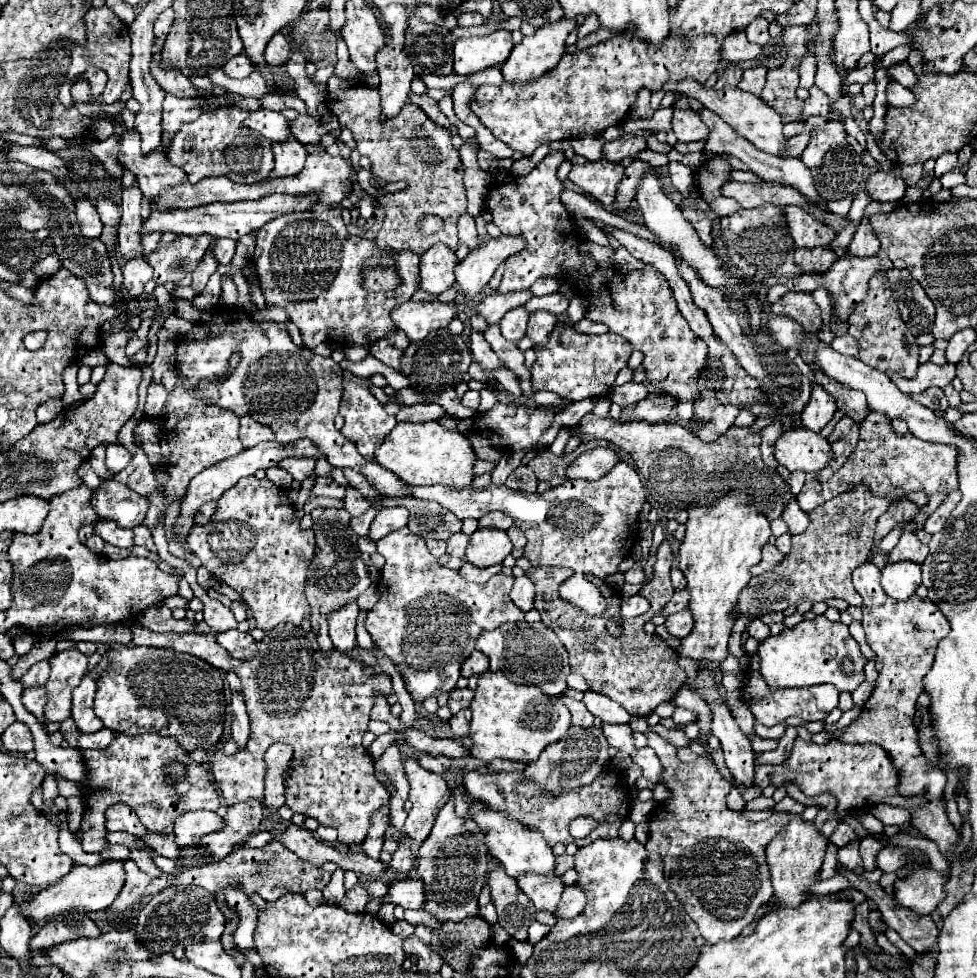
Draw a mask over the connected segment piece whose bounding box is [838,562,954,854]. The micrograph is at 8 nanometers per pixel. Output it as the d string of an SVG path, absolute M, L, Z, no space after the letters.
M874 562L860 564L852 572L852 582L856 592L862 596L862 626L866 634L868 646L876 654L876 670L878 680L872 690L870 700L864 704L860 716L844 728L838 740L846 744L864 744L872 742L886 750L890 756L896 774L898 774L898 794L900 796L920 796L928 802L910 810L912 826L926 838L934 840L942 854L946 848L954 844L954 826L950 824L944 812L944 786L946 776L942 772L928 772L926 758L918 746L918 732L912 724L916 712L916 700L922 694L922 678L930 670L934 662L936 644L950 632L950 624L946 616L938 610L938 606L930 600L920 600L918 596L910 596L908 600L890 598L880 586L880 568Z

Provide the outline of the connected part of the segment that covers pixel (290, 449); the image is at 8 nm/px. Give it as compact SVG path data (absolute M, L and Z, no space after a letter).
M302 438L302 440L296 440L296 442L290 442L290 444L278 444L278 442L262 442L262 444L256 444L252 448L246 448L242 450L238 456L230 458L230 460L224 460L224 462L218 462L216 466L212 468L206 468L204 472L200 472L192 482L190 482L190 496L186 496L186 504L180 506L180 518L178 522L174 524L174 532L180 534L182 538L188 536L190 528L192 528L192 516L200 510L200 506L208 500L216 500L222 492L226 492L226 488L234 486L240 478L244 476L252 476L256 470L260 468L272 468L272 466L278 466L280 460L284 458L324 458L324 454L316 448L316 444L308 438Z

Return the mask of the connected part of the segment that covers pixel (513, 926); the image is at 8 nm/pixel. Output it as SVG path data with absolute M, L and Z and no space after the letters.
M498 864L494 870L488 872L486 880L492 902L498 912L498 924L514 938L526 940L526 930L534 922L534 908L530 910L530 898L522 894L516 880L510 880L502 866Z

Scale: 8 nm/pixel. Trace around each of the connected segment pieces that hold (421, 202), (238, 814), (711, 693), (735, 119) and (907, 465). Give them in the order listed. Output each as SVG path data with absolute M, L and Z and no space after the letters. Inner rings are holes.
M332 76L328 80L328 108L336 114L342 126L348 126L358 144L358 152L370 158L370 174L380 182L406 182L404 190L386 194L378 202L386 210L382 228L378 230L376 244L379 252L364 260L364 288L393 290L400 278L394 267L395 253L408 246L408 234L418 231L416 222L426 214L442 216L444 224L456 224L466 212L466 192L462 184L464 168L458 150L452 146L452 134L448 128L432 122L424 110L416 104L406 104L402 112L386 123L380 122L381 100L379 93L358 80L342 80Z
M248 802L234 804L228 808L224 816L226 828L222 832L212 832L210 836L204 836L198 844L204 846L206 854L212 854L214 860L222 860L236 846L242 846L246 838L258 832L264 816L266 816L264 804L256 804L256 806L250 806Z
M702 668L702 670L698 672L698 688L702 688L702 696L704 696L704 700L710 704L712 712L714 712L714 716L712 716L712 734L714 734L714 736L720 740L720 744L722 744L722 752L724 752L724 758L726 758L726 766L730 768L734 780L736 780L738 784L742 784L746 790L756 788L756 784L754 784L754 758L756 758L756 752L752 750L750 740L740 732L740 728L738 728L734 716L730 714L730 710L728 710L728 706L724 704L720 692L716 690L716 680L714 680L714 676L712 676L706 668Z
M682 80L680 84L666 84L666 90L672 90L676 94L688 94L688 96L696 98L706 108L710 108L712 112L716 112L726 124L730 124L742 138L746 138L758 150L774 154L774 156L784 156L788 138L782 134L782 128L784 128L782 118L760 96L742 92L740 88L722 88L718 92L716 90L706 90L702 84L694 84L694 80Z
M870 412L870 416L860 424L860 440L852 456L846 464L824 484L812 484L808 480L800 492L800 508L804 512L812 512L816 506L824 504L826 500L848 492L858 484L870 486L870 492L878 498L894 500L894 498L908 498L910 494L924 492L926 496L934 494L950 494L958 490L958 448L950 444L936 444L918 440L910 432L904 436L896 436L890 420L878 412ZM864 480L864 482L862 482Z

